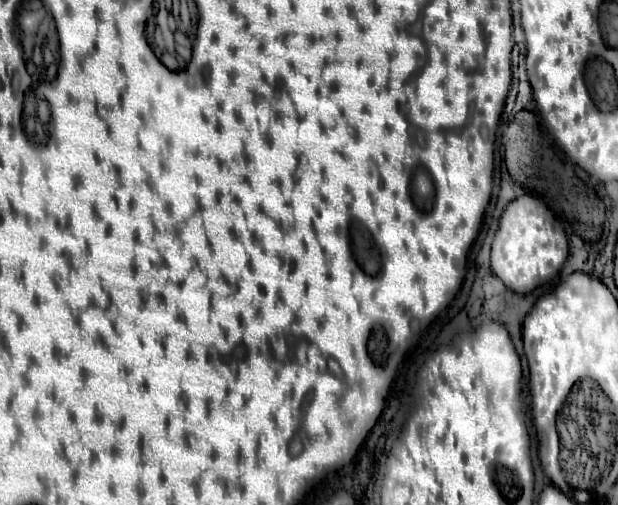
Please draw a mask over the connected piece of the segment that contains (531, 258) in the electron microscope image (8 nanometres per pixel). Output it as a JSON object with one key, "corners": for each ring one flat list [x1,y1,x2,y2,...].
{"corners":[[522,195,512,201,500,219,500,227,492,241,492,271,514,293,530,293,542,283,548,283,568,257,568,239,554,213,536,197]]}

